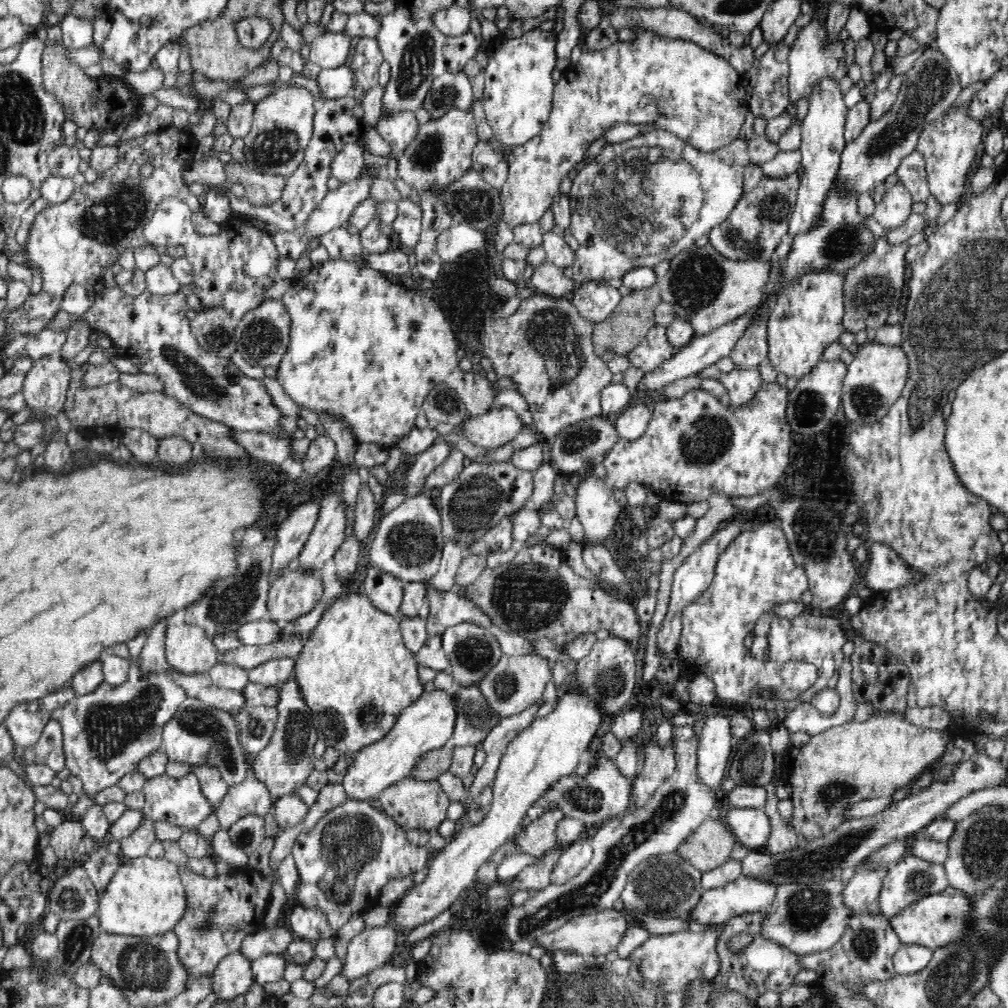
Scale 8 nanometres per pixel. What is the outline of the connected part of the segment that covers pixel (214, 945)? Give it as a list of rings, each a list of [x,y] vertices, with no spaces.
[[[248,863],[232,867],[228,874],[217,873],[214,878],[195,874],[187,864],[178,866],[178,873],[186,893],[186,904],[172,931],[178,939],[176,959],[189,976],[189,986],[211,978],[225,956],[238,952],[248,935],[263,930],[272,877]]]

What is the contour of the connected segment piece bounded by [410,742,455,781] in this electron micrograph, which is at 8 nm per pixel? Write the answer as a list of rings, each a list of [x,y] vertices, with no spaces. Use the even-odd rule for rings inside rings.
[[[449,742],[440,748],[425,752],[412,769],[410,776],[420,781],[437,780],[440,774],[449,770],[455,746]]]

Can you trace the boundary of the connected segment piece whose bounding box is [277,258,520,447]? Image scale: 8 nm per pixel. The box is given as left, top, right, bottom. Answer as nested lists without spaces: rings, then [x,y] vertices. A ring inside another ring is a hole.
[[[329,258],[328,261],[322,262],[316,265],[314,269],[311,269],[302,281],[294,283],[284,294],[282,302],[286,305],[286,309],[288,309],[291,316],[291,331],[289,332],[288,350],[285,357],[278,364],[278,382],[284,387],[285,393],[291,396],[291,399],[300,407],[307,407],[315,414],[329,412],[341,416],[349,424],[355,439],[359,443],[376,443],[385,447],[396,446],[399,440],[415,427],[414,421],[418,418],[418,410],[420,410],[426,394],[430,392],[430,388],[434,388],[440,382],[448,383],[450,388],[457,391],[459,399],[465,404],[465,409],[470,417],[479,417],[481,414],[488,412],[492,408],[492,400],[502,390],[516,390],[520,394],[519,384],[512,380],[511,376],[498,376],[498,380],[494,384],[490,384],[486,378],[481,378],[478,373],[464,372],[464,370],[458,368],[458,358],[456,358],[458,344],[456,344],[454,332],[452,332],[450,323],[446,320],[446,315],[444,315],[444,311],[440,309],[440,306],[424,292],[398,284],[390,280],[384,272],[370,268],[364,263],[357,264],[357,262],[345,258]]]

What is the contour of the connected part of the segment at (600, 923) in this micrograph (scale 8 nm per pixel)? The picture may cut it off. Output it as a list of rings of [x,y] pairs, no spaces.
[[[615,909],[575,916],[554,932],[547,932],[540,936],[536,943],[541,944],[550,954],[554,951],[566,951],[567,953],[578,953],[582,956],[604,956],[613,950],[617,950],[618,943],[624,934],[624,930],[626,930],[627,922],[628,920],[624,915]]]

